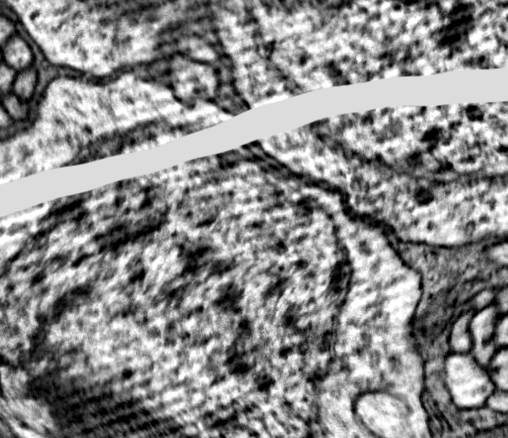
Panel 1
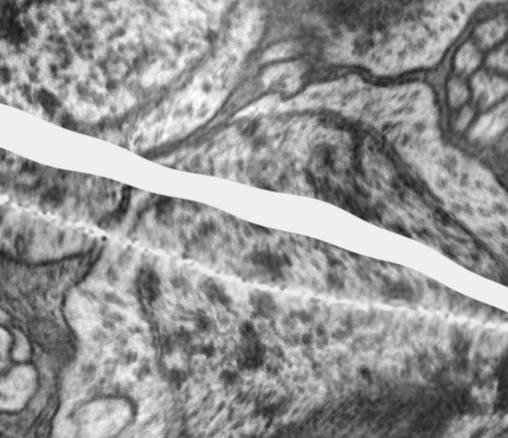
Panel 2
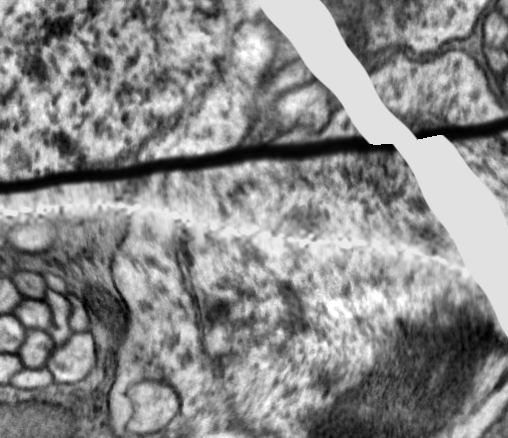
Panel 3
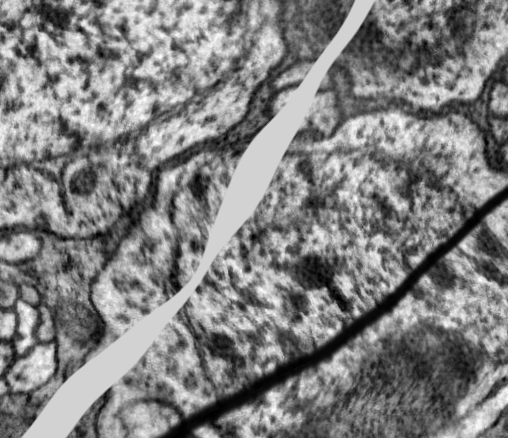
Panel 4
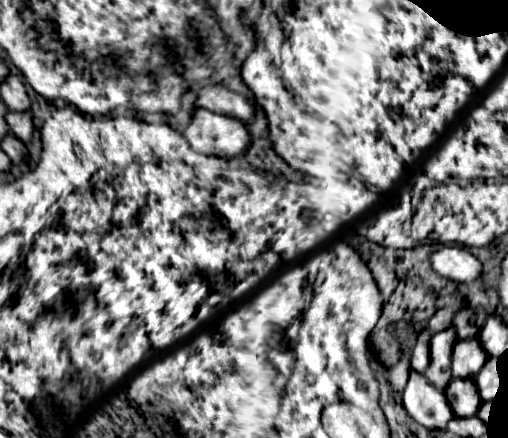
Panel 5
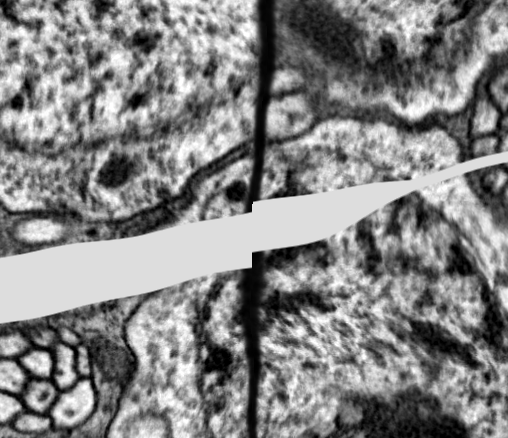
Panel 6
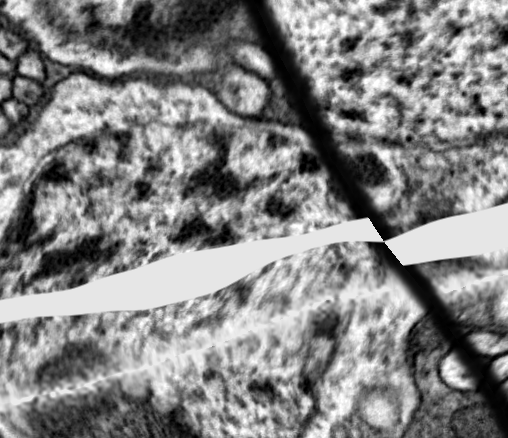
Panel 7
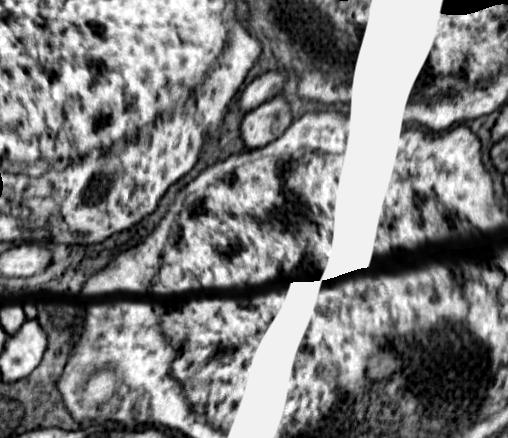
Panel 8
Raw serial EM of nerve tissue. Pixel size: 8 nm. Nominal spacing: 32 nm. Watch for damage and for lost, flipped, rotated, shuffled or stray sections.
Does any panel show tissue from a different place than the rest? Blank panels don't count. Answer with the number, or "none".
none

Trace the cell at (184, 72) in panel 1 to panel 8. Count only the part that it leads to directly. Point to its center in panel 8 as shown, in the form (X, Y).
(262, 126)

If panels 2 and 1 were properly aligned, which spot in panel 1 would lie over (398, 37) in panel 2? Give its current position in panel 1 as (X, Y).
(88, 33)

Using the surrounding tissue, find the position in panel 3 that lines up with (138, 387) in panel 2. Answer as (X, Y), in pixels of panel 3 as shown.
(181, 377)

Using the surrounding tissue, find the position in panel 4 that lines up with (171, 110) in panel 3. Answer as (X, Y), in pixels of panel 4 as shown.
(179, 101)

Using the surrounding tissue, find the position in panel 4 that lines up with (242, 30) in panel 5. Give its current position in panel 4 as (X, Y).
(285, 11)

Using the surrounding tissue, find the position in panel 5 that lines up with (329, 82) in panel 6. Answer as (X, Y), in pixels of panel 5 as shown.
(178, 97)

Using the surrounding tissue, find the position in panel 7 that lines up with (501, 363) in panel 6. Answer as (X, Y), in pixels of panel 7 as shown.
(12, 271)

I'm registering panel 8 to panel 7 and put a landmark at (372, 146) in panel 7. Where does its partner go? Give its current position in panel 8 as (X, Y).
(91, 165)

